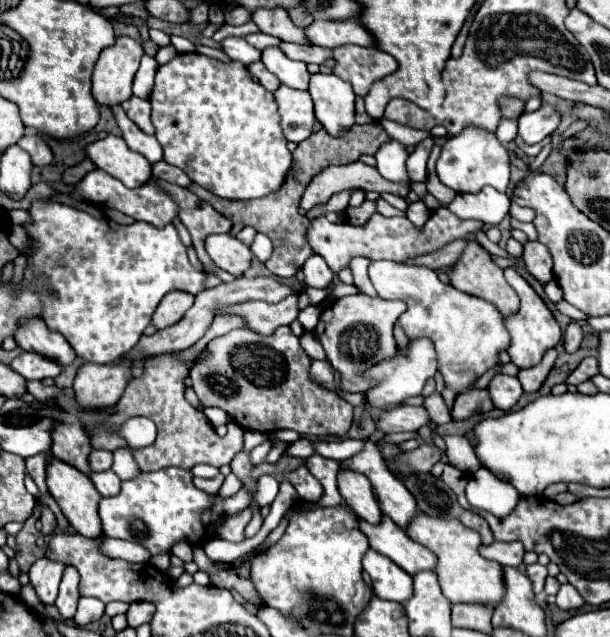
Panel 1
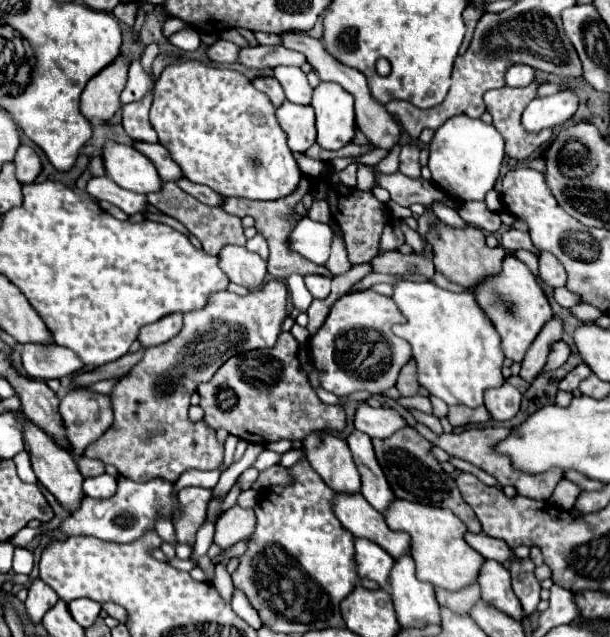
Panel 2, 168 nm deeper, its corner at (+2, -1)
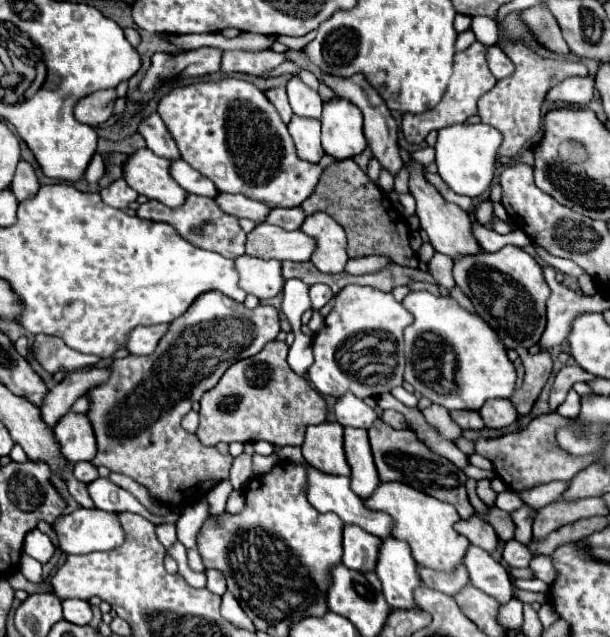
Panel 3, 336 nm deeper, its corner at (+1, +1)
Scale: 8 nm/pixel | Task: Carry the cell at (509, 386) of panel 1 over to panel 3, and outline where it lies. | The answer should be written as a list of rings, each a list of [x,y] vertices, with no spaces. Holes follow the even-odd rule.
[[[510,398],[488,400],[480,408],[480,416],[484,418],[484,424],[488,428],[504,428],[504,426],[510,426],[518,418],[516,406],[512,406],[512,400]]]

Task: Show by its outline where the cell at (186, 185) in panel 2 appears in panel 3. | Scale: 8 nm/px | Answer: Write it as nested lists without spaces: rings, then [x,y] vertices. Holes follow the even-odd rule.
[[[218,192],[214,196],[214,202],[224,210],[226,214],[236,214],[238,218],[250,218],[254,222],[264,220],[264,216],[270,212],[270,208],[262,202],[250,200],[244,194],[228,194],[228,192]]]

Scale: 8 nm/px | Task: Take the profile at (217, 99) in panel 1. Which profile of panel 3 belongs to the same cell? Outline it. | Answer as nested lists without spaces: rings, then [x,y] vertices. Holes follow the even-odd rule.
[[[220,78],[208,82],[194,82],[188,86],[176,86],[158,102],[158,114],[164,120],[168,132],[172,134],[180,156],[200,174],[210,178],[220,192],[244,194],[252,200],[260,200],[272,208],[292,208],[300,206],[304,198],[314,192],[314,186],[322,174],[322,170],[336,162],[332,156],[324,156],[322,162],[310,164],[296,156],[294,142],[286,130],[286,124],[276,114],[276,108],[268,102],[262,90],[258,90],[252,82],[240,78]]]

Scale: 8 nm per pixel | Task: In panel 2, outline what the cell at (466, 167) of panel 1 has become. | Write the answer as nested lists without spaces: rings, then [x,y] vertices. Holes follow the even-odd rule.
[[[453,116],[435,130],[435,136],[429,144],[429,170],[433,174],[433,182],[457,202],[485,200],[485,194],[499,178],[499,168],[505,156],[503,146],[503,136],[493,124],[485,124],[483,120],[469,116]]]

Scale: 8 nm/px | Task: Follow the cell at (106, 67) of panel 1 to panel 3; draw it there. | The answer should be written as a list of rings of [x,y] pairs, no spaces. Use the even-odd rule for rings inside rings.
[[[116,88],[92,92],[76,104],[74,116],[76,116],[76,120],[80,120],[88,126],[100,126],[112,116],[114,102],[116,102]]]

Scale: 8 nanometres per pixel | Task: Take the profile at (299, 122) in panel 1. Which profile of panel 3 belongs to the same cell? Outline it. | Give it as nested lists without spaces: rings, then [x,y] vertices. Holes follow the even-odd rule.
[[[294,114],[292,120],[288,122],[288,132],[302,160],[320,162],[320,158],[324,156],[324,150],[320,146],[320,122],[316,118],[310,120]]]

